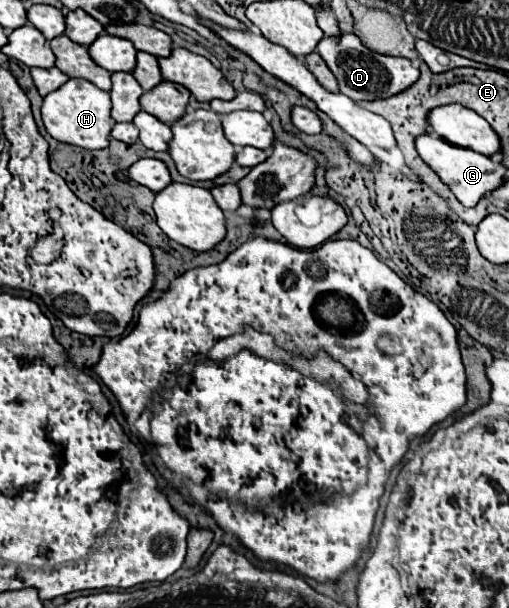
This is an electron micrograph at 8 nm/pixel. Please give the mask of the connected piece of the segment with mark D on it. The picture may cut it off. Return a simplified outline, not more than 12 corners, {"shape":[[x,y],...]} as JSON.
{"shape":[[353,33],[317,49],[353,101],[375,101],[419,79],[409,59],[373,55]]}

